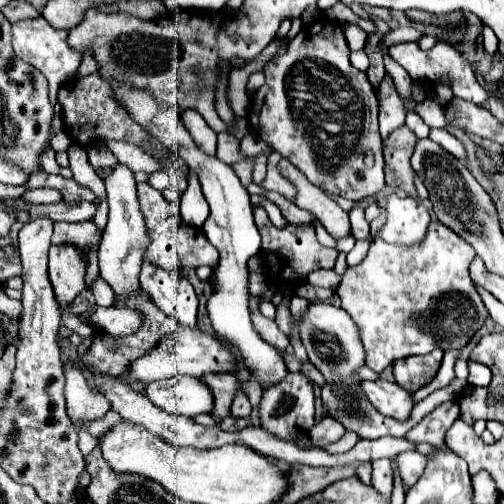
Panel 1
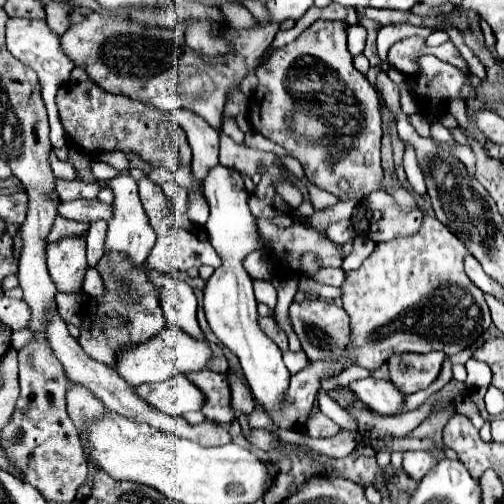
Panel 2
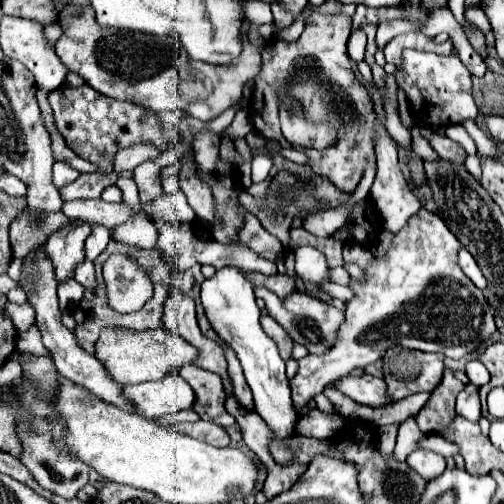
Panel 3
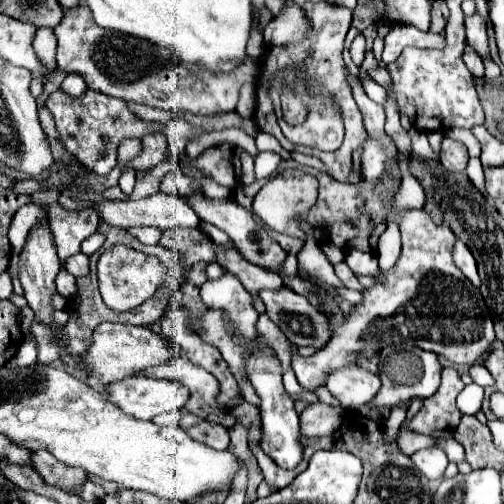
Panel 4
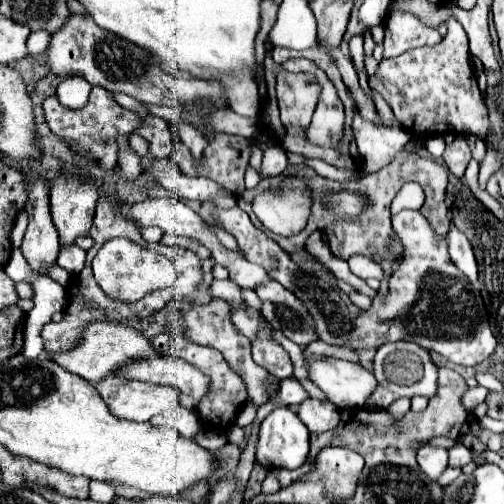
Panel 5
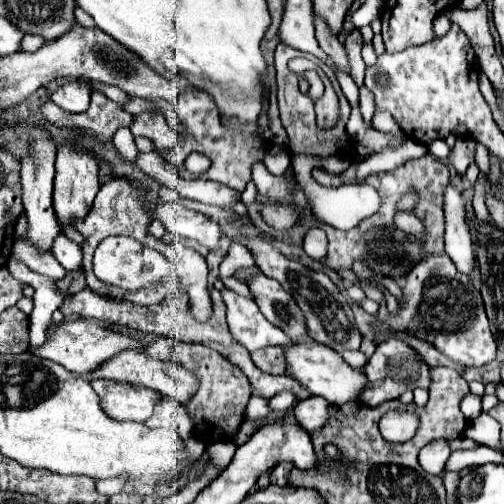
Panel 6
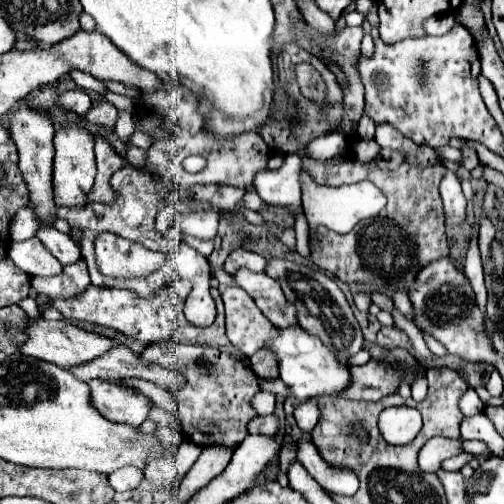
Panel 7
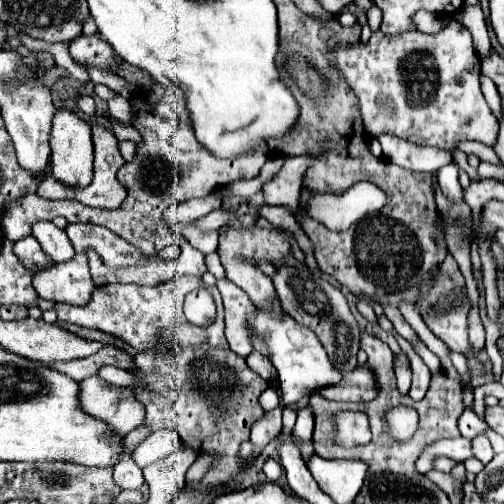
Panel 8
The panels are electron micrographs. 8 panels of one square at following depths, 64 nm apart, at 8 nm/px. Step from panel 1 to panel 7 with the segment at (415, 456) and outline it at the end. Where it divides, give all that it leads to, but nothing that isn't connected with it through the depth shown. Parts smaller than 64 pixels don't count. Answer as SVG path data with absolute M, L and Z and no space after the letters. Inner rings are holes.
M432 438L424 444L418 456L418 464L422 472L436 472L440 470L442 460L462 454L462 440L448 440L448 438Z

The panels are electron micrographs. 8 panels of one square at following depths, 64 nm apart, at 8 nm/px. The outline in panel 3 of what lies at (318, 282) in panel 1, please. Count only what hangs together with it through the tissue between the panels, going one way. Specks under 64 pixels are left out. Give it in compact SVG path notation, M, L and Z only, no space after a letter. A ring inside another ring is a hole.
M338 266L338 268L332 268L330 270L330 278L332 278L332 282L336 282L336 284L342 284L342 286L350 286L350 274L348 274L348 270L344 268L344 266Z

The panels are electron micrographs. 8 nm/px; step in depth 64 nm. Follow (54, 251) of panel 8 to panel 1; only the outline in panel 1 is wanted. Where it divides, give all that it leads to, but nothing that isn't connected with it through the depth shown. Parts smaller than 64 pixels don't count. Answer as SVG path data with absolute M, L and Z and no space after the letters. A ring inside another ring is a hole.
M100 276L92 282L90 292L94 294L94 298L96 298L96 304L98 304L98 306L110 306L110 304L114 302L114 292L112 292L112 288L110 288L110 286L108 286L108 282L106 282L106 280L102 280Z

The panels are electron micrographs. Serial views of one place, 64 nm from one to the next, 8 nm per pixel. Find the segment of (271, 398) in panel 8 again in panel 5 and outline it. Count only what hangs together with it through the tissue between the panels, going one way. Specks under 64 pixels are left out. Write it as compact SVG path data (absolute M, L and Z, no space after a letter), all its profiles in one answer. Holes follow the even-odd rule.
M248 400L248 404L244 404L240 416L236 418L236 424L242 426L242 428L246 428L246 426L250 426L254 422L256 414L258 414L258 404L254 404L252 400Z

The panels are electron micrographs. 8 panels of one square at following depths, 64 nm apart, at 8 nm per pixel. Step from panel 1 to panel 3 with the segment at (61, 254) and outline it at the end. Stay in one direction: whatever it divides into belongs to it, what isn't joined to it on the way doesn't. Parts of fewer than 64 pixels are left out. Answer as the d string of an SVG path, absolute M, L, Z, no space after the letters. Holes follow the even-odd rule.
M70 220L68 226L58 228L46 242L46 252L54 262L58 282L72 278L72 268L84 260L84 240L92 232L92 222Z

